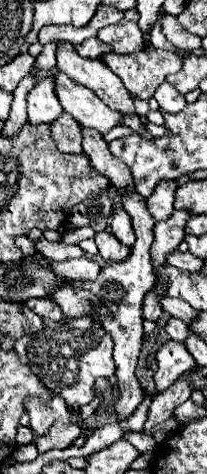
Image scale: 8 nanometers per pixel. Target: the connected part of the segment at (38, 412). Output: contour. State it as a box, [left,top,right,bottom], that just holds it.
[26,395,70,435]

